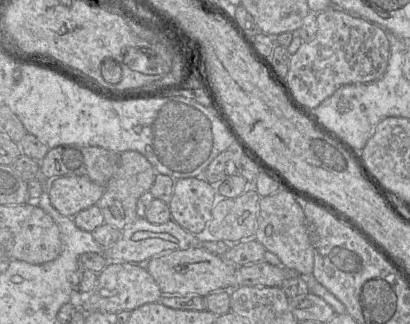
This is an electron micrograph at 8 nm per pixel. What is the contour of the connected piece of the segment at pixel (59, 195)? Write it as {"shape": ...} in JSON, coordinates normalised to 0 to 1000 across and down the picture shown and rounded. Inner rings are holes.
{"shape":[[[163,540],[129,556],[120,611],[127,636],[154,667],[178,673],[232,630],[251,602],[246,574],[215,546]]]}

